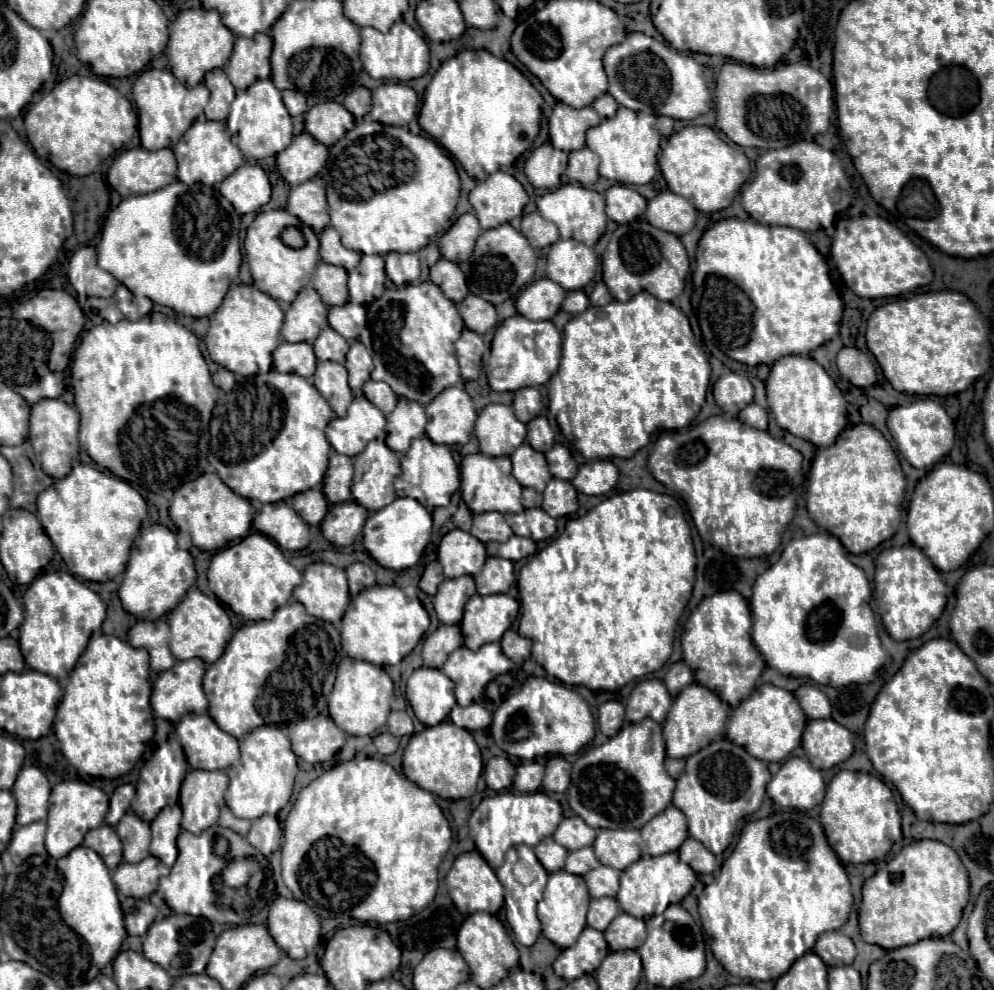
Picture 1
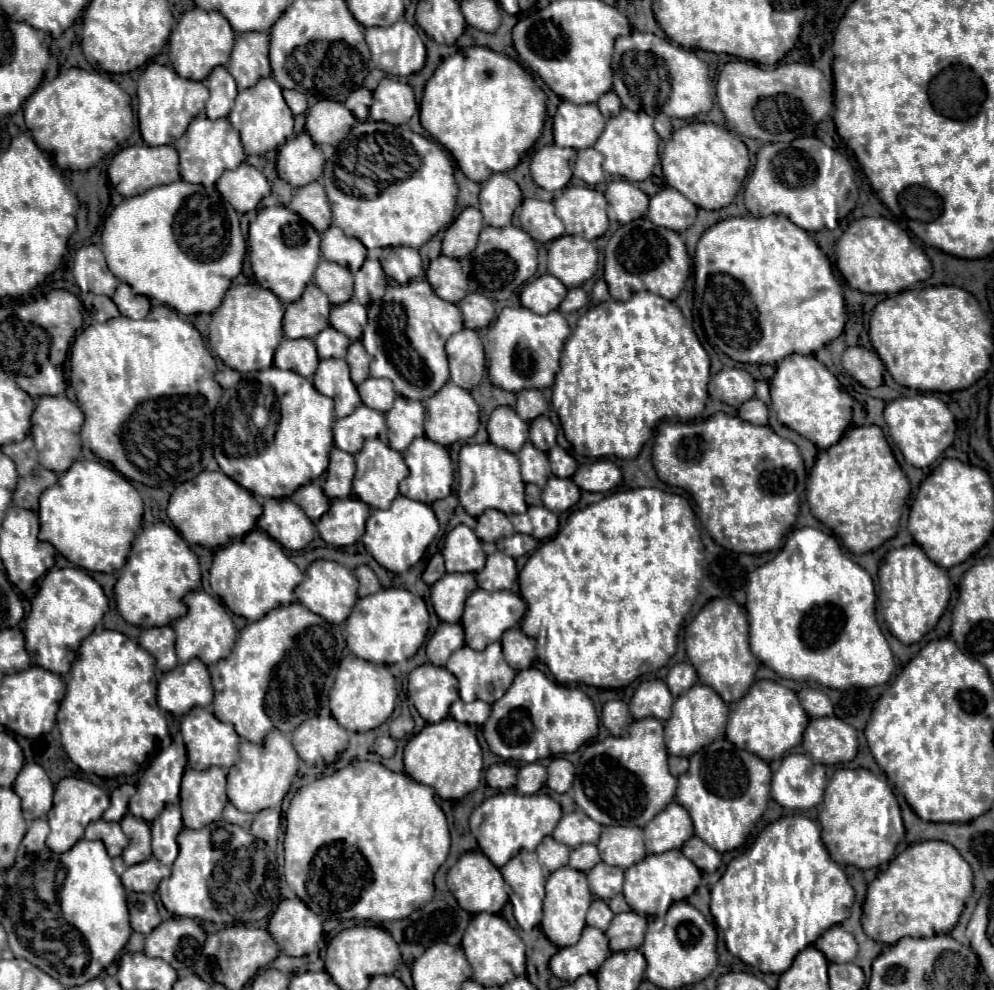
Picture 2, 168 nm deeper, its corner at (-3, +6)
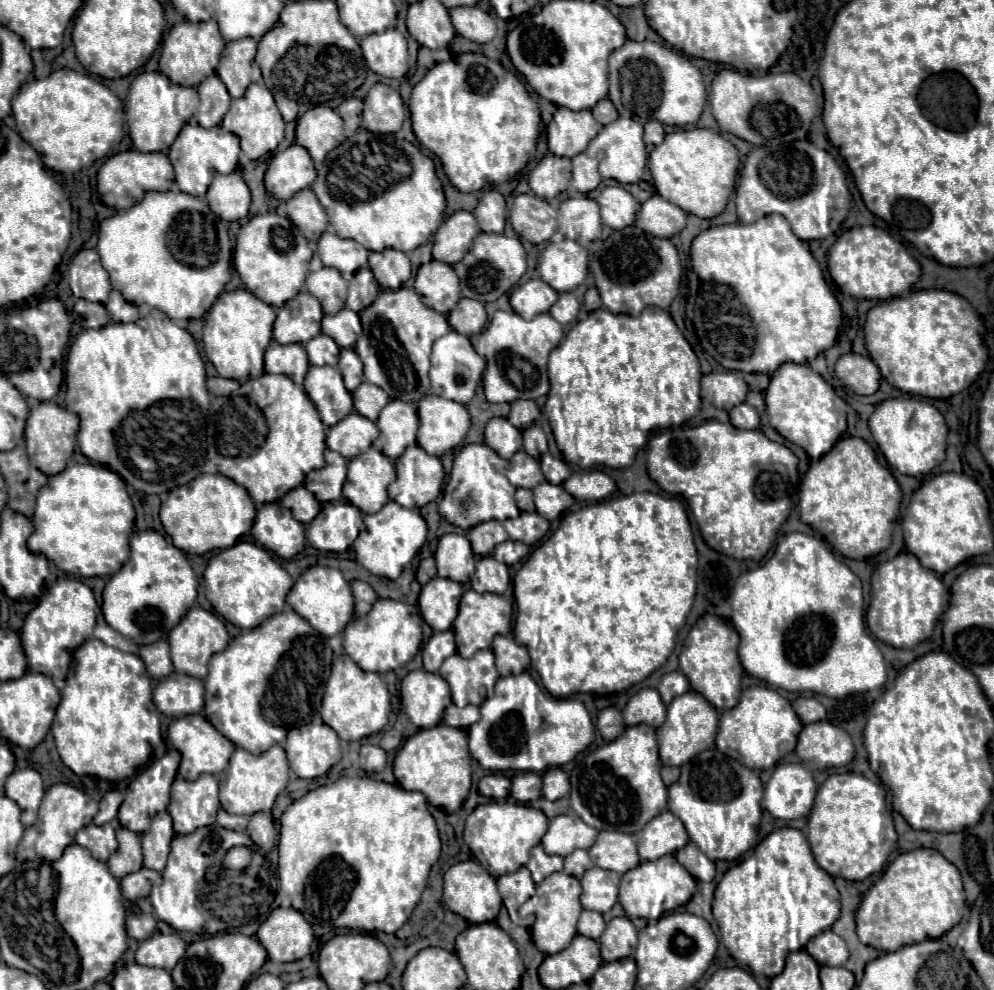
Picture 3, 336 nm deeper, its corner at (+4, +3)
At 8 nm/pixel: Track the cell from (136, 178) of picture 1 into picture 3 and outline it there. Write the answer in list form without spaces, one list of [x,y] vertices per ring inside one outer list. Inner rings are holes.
[[[136,150],[120,152],[120,154],[108,158],[96,174],[96,190],[102,198],[102,202],[116,210],[132,208],[132,204],[136,204],[144,198],[144,192],[150,192],[150,190],[166,192],[166,190],[170,190],[172,182],[174,182],[174,170],[172,170],[172,164],[168,162],[166,154],[162,154],[162,152],[156,152],[156,154],[142,154]]]

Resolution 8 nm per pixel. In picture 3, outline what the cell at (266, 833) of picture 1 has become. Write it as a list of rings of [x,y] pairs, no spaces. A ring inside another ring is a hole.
[[[258,812],[258,814],[250,816],[248,834],[254,840],[254,844],[258,844],[264,850],[270,850],[276,842],[276,828],[274,828],[272,814],[270,812]]]

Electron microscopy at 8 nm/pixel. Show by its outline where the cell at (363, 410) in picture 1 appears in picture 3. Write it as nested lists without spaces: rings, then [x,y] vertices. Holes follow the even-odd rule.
[[[352,412],[328,430],[326,444],[330,450],[340,452],[344,458],[354,458],[360,452],[366,452],[378,434],[380,432],[372,420]]]

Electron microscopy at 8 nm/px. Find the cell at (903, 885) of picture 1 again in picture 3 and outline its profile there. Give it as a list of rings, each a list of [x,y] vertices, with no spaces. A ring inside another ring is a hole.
[[[918,848],[900,854],[884,872],[884,876],[868,890],[856,912],[858,938],[862,944],[884,952],[896,952],[904,944],[942,938],[954,928],[964,912],[964,888],[958,868],[940,852]]]

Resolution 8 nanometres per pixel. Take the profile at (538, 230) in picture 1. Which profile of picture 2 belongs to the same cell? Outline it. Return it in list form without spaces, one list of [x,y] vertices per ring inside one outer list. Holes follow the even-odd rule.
[[[525,199],[519,213],[523,229],[541,243],[553,241],[565,233],[563,223],[555,215],[555,207],[547,201],[539,199]]]

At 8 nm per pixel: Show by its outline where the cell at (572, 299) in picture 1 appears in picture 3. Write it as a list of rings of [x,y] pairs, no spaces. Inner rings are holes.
[[[560,294],[556,304],[552,304],[550,314],[560,322],[560,324],[568,324],[572,320],[576,320],[580,310],[580,302],[576,300],[574,294]]]

